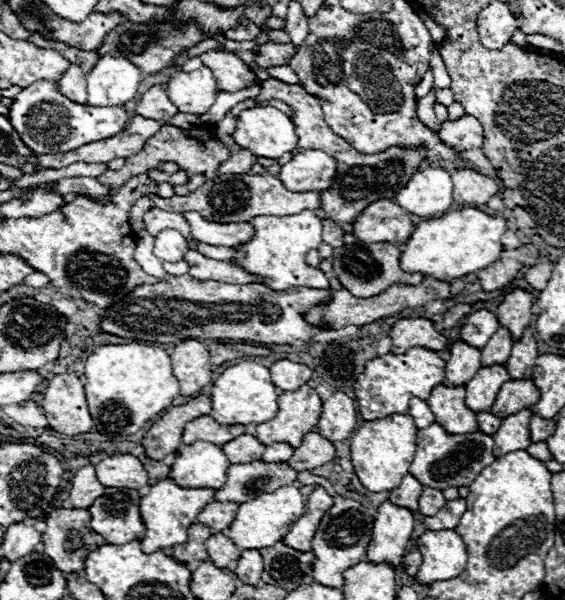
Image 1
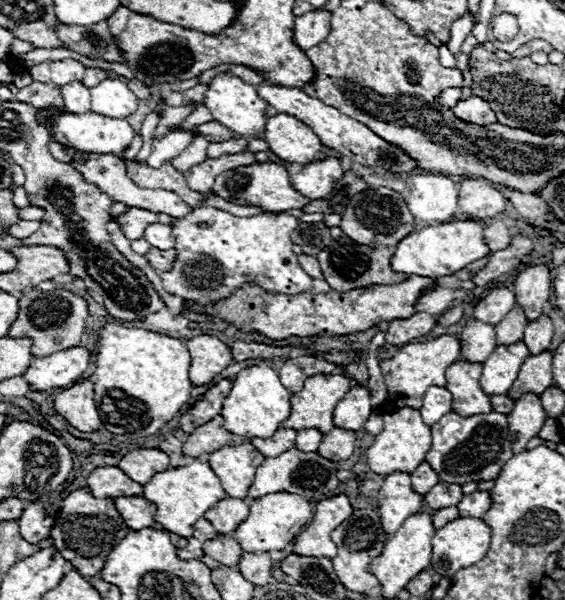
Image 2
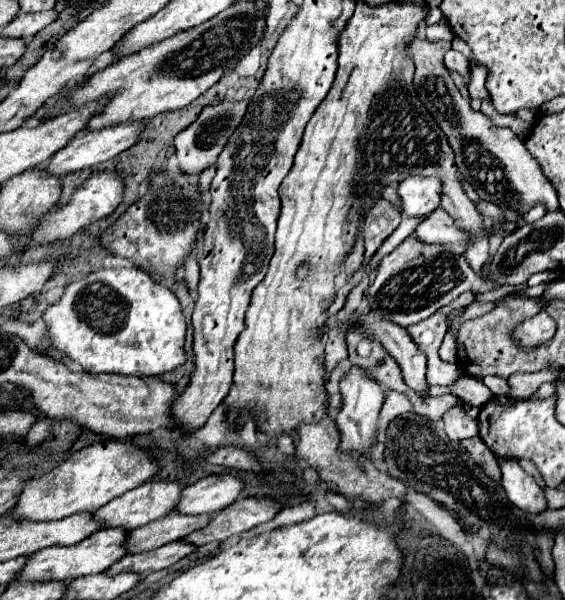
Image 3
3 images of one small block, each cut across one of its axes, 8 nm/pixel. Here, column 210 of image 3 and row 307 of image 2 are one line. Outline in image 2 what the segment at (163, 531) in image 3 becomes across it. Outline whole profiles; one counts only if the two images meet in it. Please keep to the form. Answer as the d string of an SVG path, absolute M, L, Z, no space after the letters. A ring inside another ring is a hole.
M514 306L510 310L510 314L500 322L496 324L496 344L514 344L514 342L520 342L522 336L524 336L524 328L528 324L528 318L524 316L524 312L520 310L520 306Z

